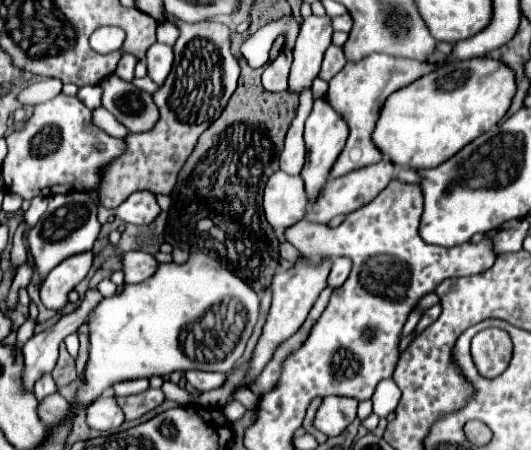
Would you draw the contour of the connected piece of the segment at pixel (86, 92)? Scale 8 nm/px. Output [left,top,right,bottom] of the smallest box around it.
[77,85,103,109]

